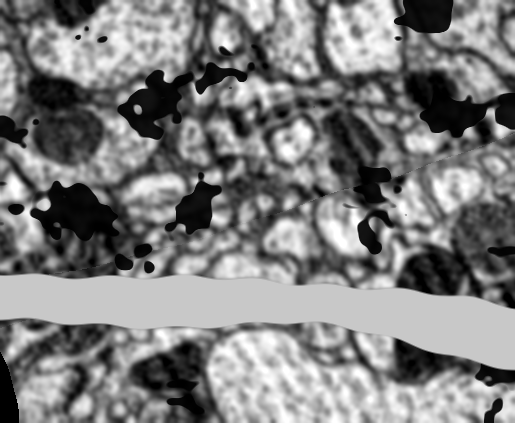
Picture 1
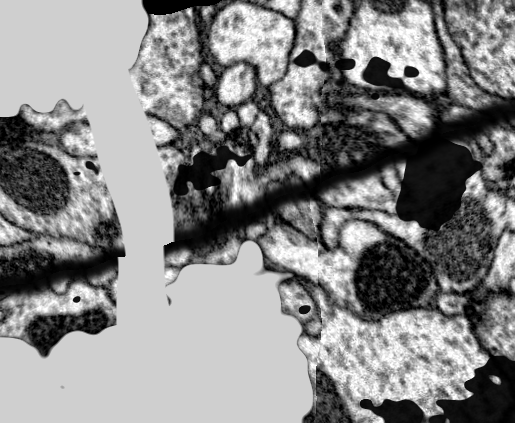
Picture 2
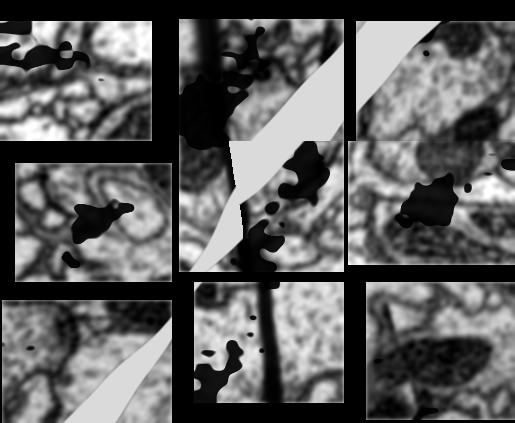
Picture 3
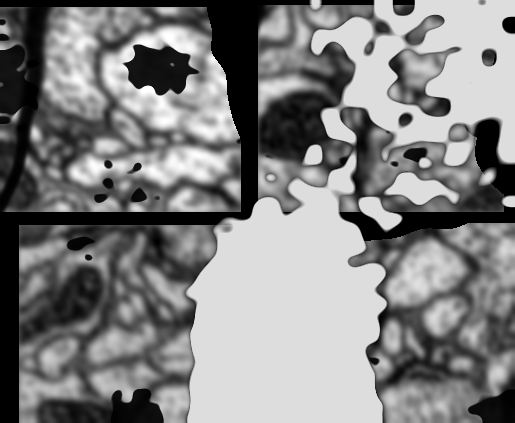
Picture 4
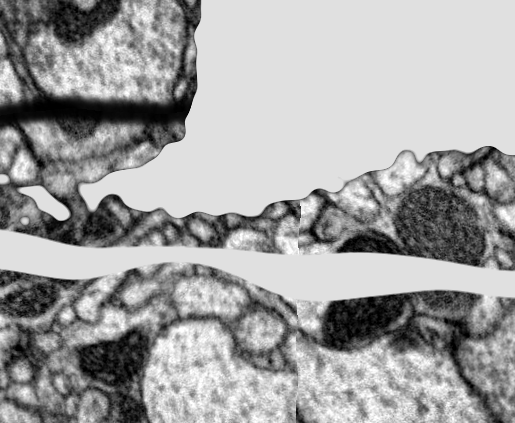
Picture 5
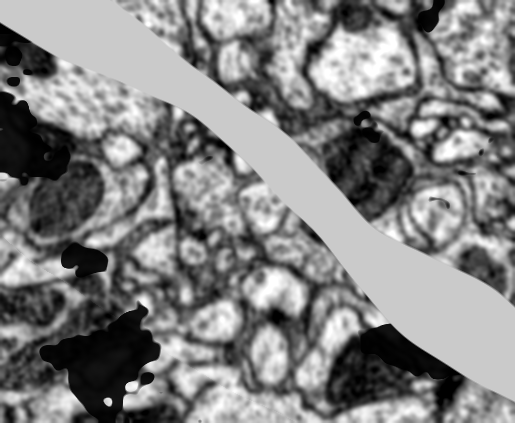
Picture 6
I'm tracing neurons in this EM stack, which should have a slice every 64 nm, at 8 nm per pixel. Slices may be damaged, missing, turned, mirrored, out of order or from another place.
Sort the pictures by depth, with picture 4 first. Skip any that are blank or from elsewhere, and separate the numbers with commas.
4, 3, 6, 2, 1, 5

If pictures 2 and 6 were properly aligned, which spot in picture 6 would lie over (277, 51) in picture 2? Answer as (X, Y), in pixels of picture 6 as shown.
(266, 32)

